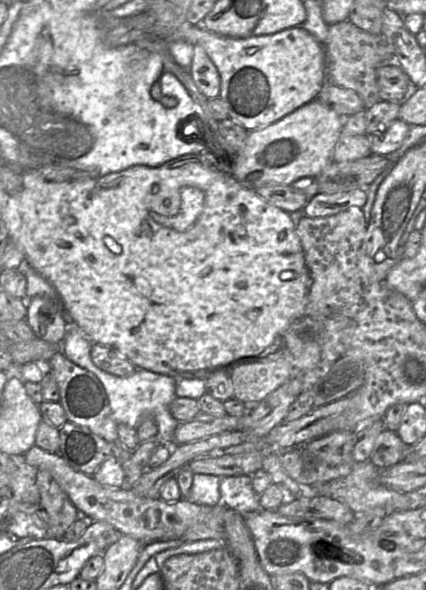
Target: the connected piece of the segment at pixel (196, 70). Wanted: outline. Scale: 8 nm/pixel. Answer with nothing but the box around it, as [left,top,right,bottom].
[190,45,221,100]

